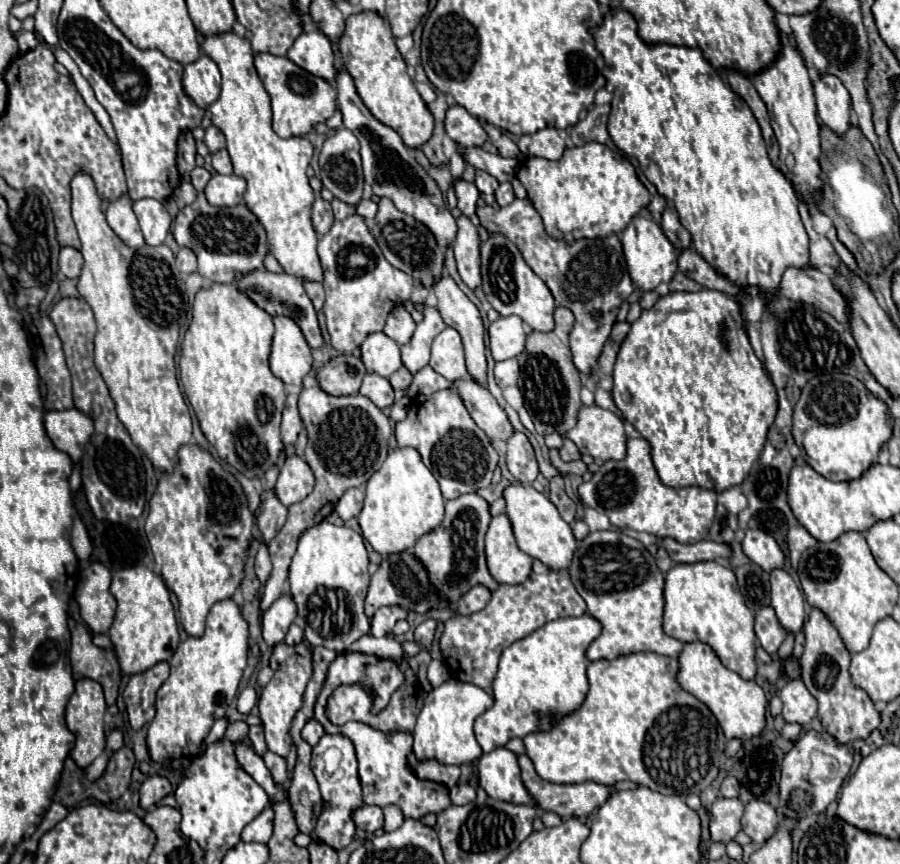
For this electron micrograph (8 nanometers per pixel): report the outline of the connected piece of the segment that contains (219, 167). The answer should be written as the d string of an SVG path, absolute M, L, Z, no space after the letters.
M226 149L212 155L212 167L222 175L232 175L232 161L230 161L230 155Z

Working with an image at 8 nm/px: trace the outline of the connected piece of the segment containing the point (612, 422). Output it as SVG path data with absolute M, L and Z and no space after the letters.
M598 405L582 407L578 425L566 433L582 455L592 455L596 461L620 461L626 457L624 421L612 411Z

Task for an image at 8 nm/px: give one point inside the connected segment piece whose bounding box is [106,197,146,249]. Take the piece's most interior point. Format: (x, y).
(119, 215)

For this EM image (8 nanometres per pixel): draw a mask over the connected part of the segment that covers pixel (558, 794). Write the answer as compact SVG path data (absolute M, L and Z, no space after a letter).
M518 755L518 763L522 769L522 781L524 781L526 789L532 793L532 797L538 801L538 807L542 811L554 811L562 819L568 819L568 817L584 819L586 815L590 815L594 809L598 809L612 795L610 785L602 785L602 783L594 783L594 781L584 781L584 783L576 783L576 785L556 785L550 781L544 781L534 771L534 765L528 759L528 755Z

